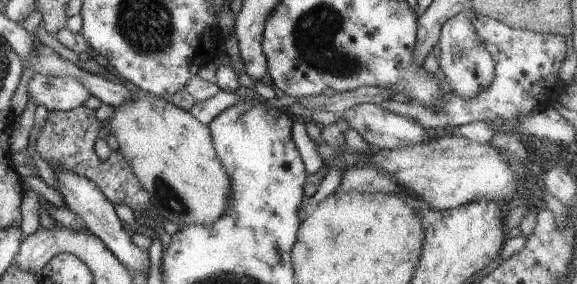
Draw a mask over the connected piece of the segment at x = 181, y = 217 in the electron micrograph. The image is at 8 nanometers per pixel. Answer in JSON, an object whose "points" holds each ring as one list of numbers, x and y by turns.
{"points":[[134,91,127,103,113,107,110,118,104,122,110,134,118,140,120,154,128,161,132,172,150,195,150,203,166,219,182,225,210,224,219,219,227,209,231,195,231,182,217,157,210,129,196,119,191,111,172,104,167,98]]}

